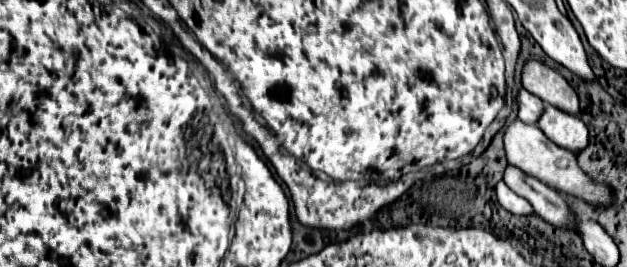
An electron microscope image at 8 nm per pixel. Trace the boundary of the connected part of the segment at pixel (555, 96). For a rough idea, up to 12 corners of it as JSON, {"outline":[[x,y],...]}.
{"outline":[[526,62],[522,84],[550,106],[580,112],[578,96],[558,72]]}

